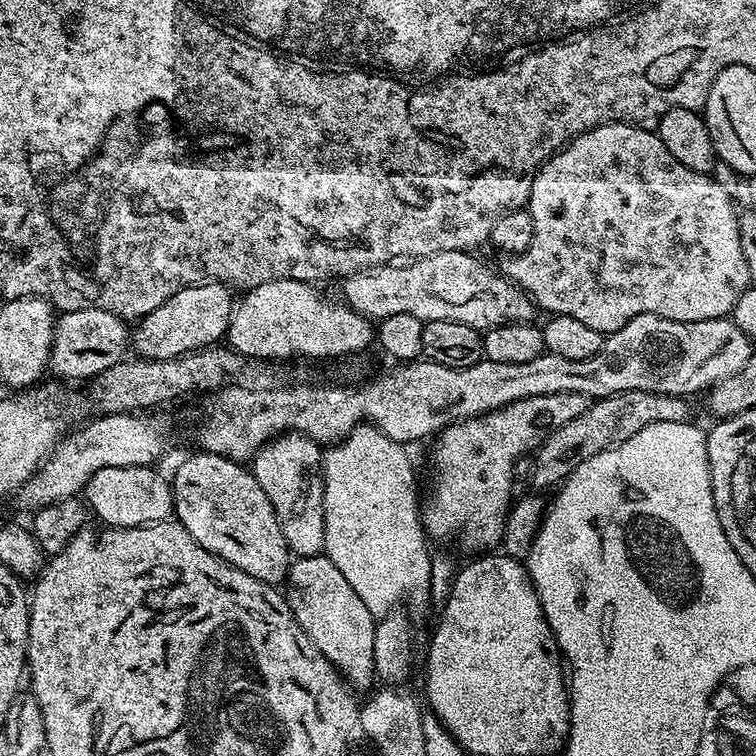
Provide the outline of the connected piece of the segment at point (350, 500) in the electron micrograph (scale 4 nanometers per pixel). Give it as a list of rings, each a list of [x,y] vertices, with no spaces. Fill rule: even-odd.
[[[365,422],[322,456],[326,522],[323,555],[342,570],[354,594],[377,618],[403,605],[411,592],[429,591],[432,556],[418,504],[416,508],[412,460],[406,449]]]

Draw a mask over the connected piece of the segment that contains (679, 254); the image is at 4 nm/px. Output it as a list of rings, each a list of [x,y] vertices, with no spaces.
[[[614,123],[591,128],[569,140],[556,155],[544,161],[533,176],[526,205],[526,211],[532,218],[532,241],[525,252],[509,255],[505,259],[508,261],[502,267],[502,272],[532,299],[537,309],[545,308],[548,314],[578,318],[578,322],[590,326],[590,330],[611,334],[622,330],[622,326],[638,318],[638,314],[654,314],[678,322],[725,319],[734,310],[738,298],[742,298],[742,294],[750,287],[746,254],[740,241],[740,218],[738,208],[732,205],[735,204],[733,197],[728,196],[709,173],[695,172],[682,166],[682,162],[678,162],[678,158],[674,158],[674,154],[662,146],[659,135],[646,129],[635,124]]]

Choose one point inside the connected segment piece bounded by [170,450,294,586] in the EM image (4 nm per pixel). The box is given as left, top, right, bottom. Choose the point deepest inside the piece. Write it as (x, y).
(216, 498)

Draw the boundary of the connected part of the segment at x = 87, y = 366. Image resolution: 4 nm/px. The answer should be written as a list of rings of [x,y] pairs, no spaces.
[[[82,307],[73,312],[61,311],[54,324],[52,352],[48,356],[48,368],[61,381],[83,380],[102,374],[104,370],[125,359],[130,348],[130,328],[120,317],[106,310]]]

